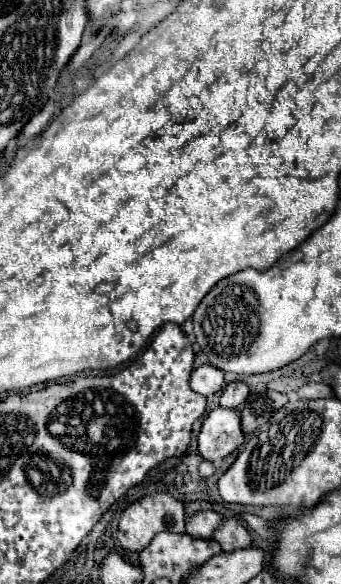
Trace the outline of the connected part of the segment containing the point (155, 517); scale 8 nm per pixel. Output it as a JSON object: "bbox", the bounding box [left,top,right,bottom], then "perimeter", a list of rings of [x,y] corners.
{"bbox":[118,493,186,553],"perimeter":[[[154,493],[154,495],[138,499],[136,503],[124,509],[120,523],[118,523],[118,541],[126,551],[140,553],[142,549],[150,545],[156,533],[162,533],[162,531],[184,533],[184,525],[186,525],[186,515],[184,515],[182,503],[174,499],[170,493]]]}

